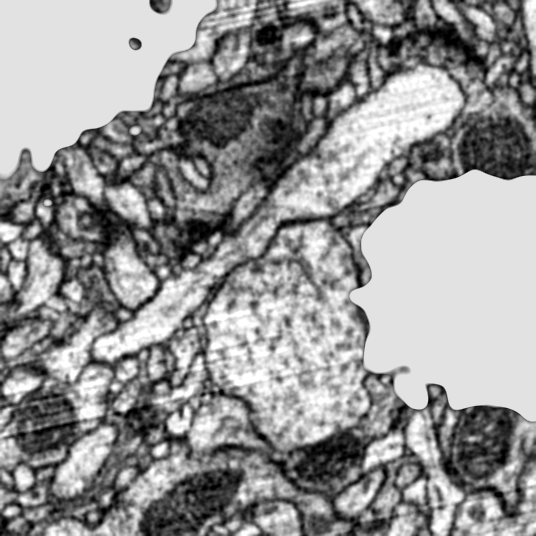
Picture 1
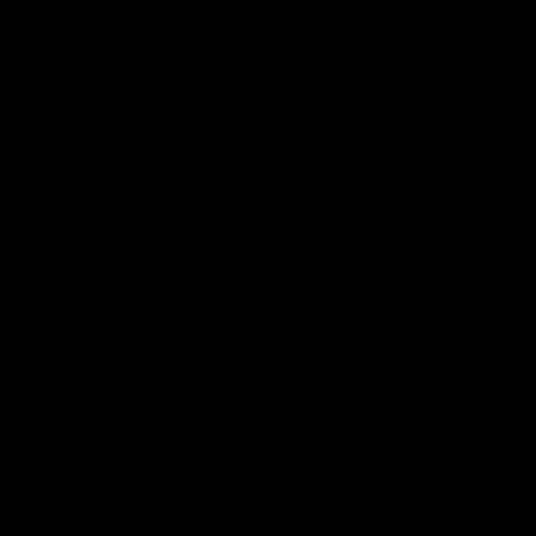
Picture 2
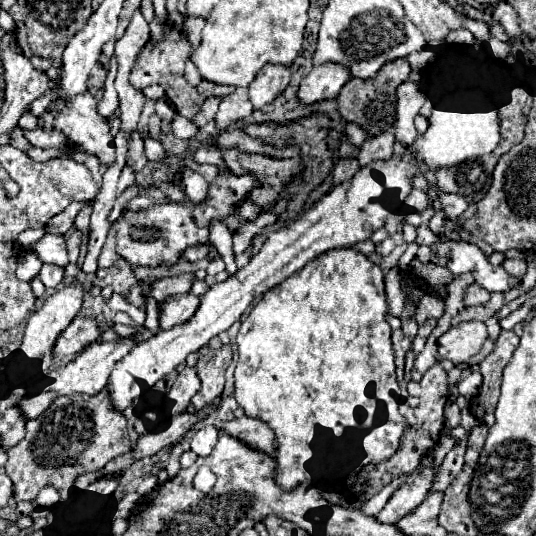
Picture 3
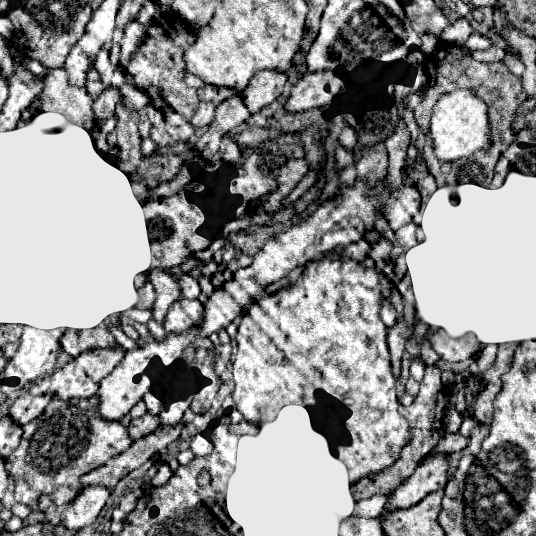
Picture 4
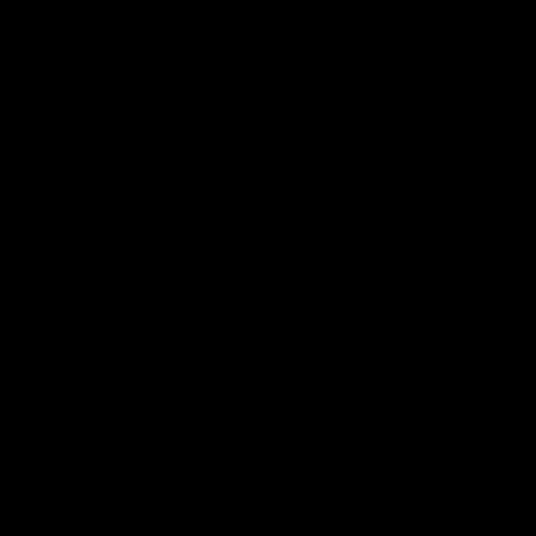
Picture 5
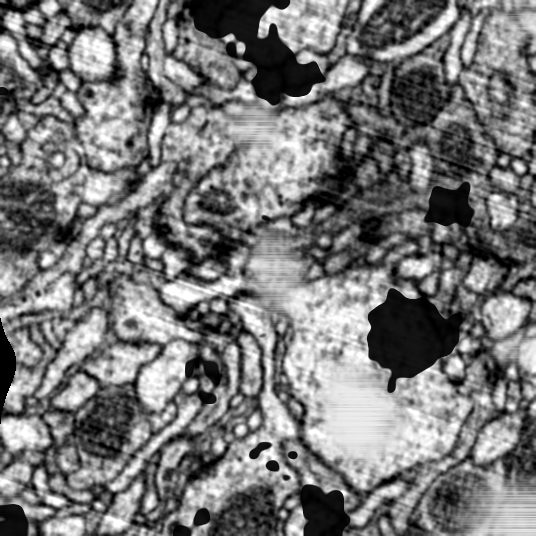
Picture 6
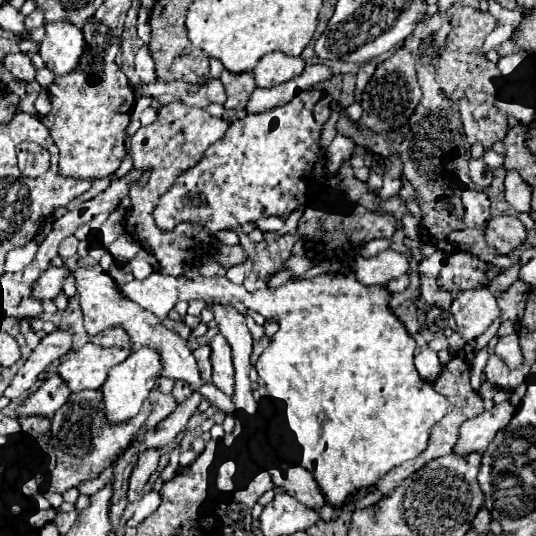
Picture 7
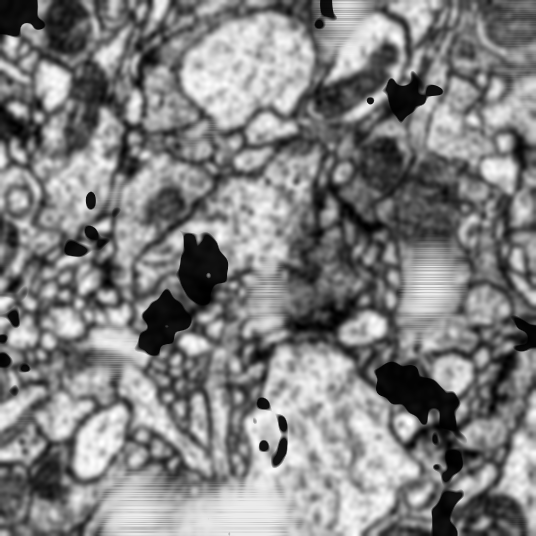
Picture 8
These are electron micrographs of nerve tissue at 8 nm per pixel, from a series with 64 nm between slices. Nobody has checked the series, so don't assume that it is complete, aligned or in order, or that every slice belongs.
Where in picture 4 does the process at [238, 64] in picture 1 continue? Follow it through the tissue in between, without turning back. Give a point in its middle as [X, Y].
[266, 87]

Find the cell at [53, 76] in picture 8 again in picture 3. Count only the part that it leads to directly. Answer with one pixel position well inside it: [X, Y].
[86, 130]

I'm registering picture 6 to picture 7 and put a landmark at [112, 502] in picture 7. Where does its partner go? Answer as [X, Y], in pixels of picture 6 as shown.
[136, 503]

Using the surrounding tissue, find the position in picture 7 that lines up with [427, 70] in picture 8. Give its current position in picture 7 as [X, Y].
[431, 8]

